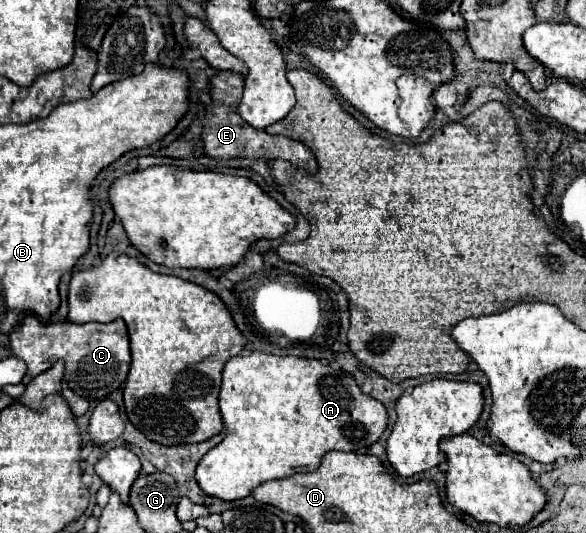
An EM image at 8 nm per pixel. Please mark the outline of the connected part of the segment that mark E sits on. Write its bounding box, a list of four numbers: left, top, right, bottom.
[204,71,318,173]

